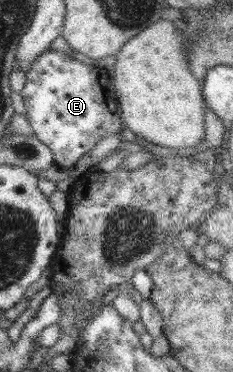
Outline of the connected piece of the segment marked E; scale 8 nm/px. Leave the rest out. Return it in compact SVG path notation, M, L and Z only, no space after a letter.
M51 49L44 52L34 60L34 65L26 73L26 84L20 94L26 106L26 118L34 130L34 135L50 148L56 164L64 169L72 169L76 162L85 158L90 149L105 136L121 132L123 122L116 108L112 75L102 68L84 65L82 58L78 56L68 56L64 52Z

